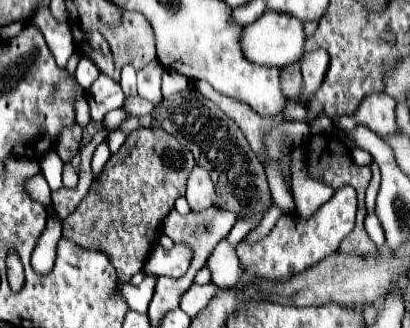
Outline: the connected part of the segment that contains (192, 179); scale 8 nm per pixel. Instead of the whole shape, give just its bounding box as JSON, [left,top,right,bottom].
[187,167,217,211]

